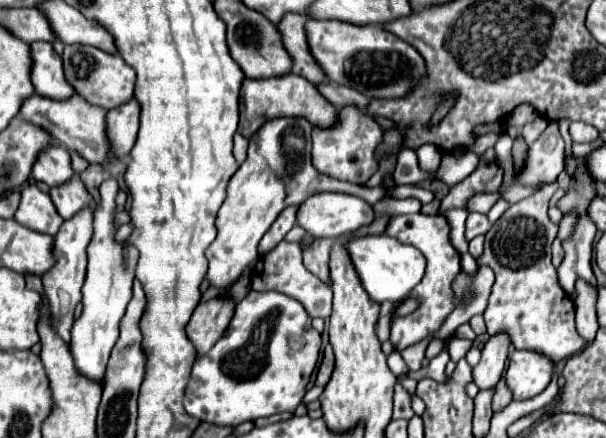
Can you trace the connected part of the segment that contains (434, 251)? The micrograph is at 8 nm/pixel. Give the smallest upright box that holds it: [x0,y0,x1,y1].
[387,213,459,351]

